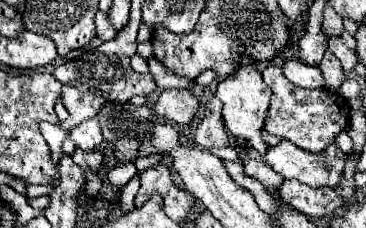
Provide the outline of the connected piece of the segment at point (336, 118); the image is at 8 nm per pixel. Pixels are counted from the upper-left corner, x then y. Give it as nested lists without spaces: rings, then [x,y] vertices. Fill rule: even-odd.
[[[268,64],[264,68],[264,82],[272,88],[270,108],[264,126],[270,134],[294,142],[304,150],[322,152],[328,144],[334,144],[334,136],[348,126],[350,106],[344,100],[344,96],[340,96],[338,92],[330,92],[326,88],[318,88],[318,90],[298,88],[284,76],[282,66],[276,64]]]

